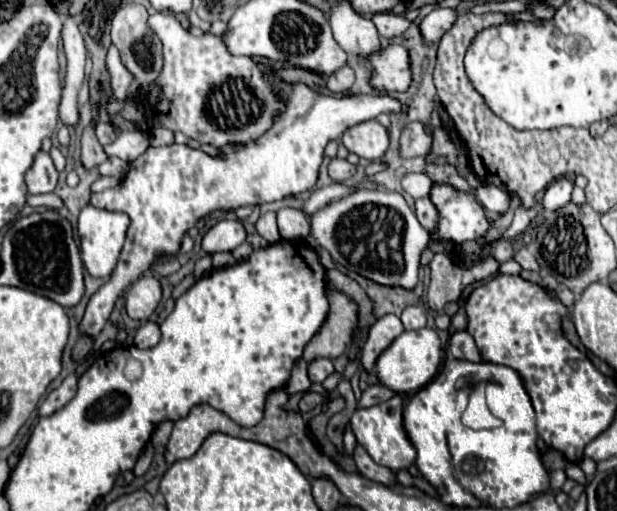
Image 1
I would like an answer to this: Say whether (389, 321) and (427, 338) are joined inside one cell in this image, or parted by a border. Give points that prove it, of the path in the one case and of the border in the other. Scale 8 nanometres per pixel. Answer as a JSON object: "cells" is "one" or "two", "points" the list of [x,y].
{"cells":"two","points":[[374,372],[380,354],[386,348],[389,348],[390,344],[405,331]]}

